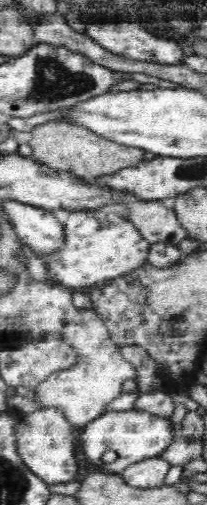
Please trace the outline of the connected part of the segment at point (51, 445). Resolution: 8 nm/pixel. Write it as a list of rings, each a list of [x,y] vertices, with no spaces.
[[[53,405],[23,415],[17,427],[18,452],[23,462],[50,485],[76,481],[77,473],[81,471],[81,465],[77,461],[75,428],[77,425],[66,416],[66,410]]]

